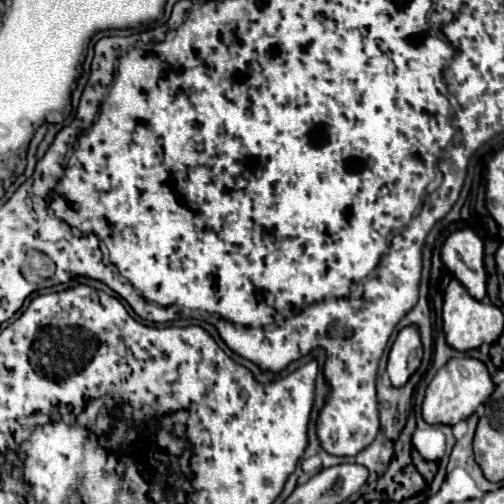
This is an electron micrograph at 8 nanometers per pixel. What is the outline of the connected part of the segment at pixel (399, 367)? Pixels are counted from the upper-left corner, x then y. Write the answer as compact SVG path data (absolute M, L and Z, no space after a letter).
M417 324L405 326L389 352L389 364L387 364L387 374L391 378L393 386L403 386L409 376L419 368L423 356L423 344L421 344L421 334Z

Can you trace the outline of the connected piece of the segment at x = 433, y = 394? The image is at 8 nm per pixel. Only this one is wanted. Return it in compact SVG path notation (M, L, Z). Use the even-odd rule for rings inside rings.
M451 358L431 380L427 386L425 402L423 402L423 418L429 424L449 424L455 426L459 420L469 418L479 404L483 404L491 392L495 390L495 384L489 376L487 366L477 358Z

